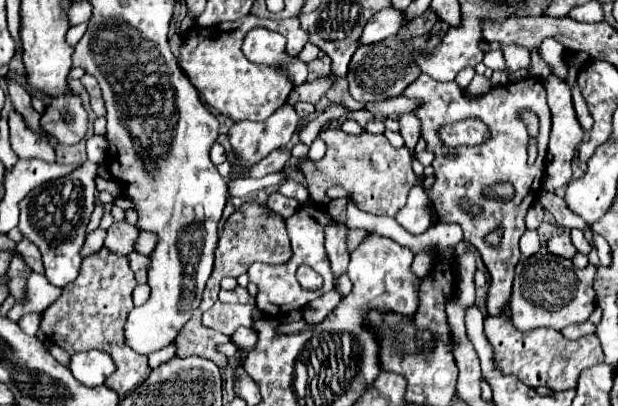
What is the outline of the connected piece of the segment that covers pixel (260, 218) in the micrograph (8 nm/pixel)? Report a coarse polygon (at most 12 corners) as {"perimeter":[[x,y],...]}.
{"perimeter":[[242,204],[224,224],[200,310],[222,278],[292,256],[282,216]]}

